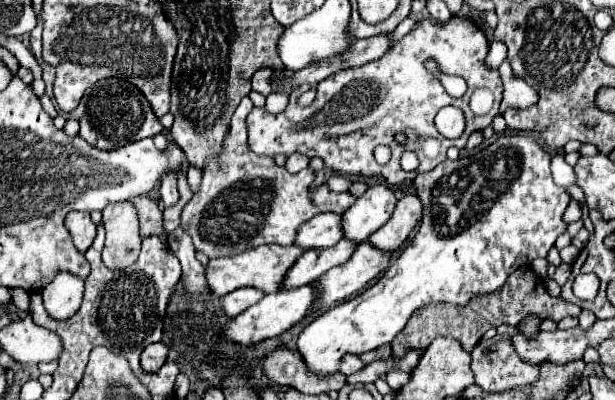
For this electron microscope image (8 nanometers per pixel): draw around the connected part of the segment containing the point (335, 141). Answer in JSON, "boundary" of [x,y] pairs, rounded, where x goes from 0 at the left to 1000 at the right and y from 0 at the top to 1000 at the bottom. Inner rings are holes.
{"boundary":[[[735,40],[725,60],[709,60],[702,50],[680,50],[676,65],[650,100],[644,105],[634,130],[628,130],[628,140],[621,140],[618,150],[605,150],[602,160],[592,160],[585,170],[566,170],[566,175],[556,175],[550,185],[540,185],[533,190],[530,200],[524,200],[517,215],[514,215],[514,245],[504,265],[488,265],[485,260],[485,245],[488,235],[494,235],[504,215],[501,210],[491,210],[485,220],[475,225],[472,235],[472,260],[468,270],[459,280],[459,285],[439,285],[433,270],[413,270],[400,300],[403,310],[403,365],[416,380],[416,385],[433,385],[433,390],[449,390],[449,385],[462,385],[462,390],[472,390],[478,380],[485,385],[494,385],[501,395],[524,395],[527,400],[527,415],[543,430],[543,435],[553,435],[553,440],[589,440],[589,445],[608,445],[608,370],[615,360],[628,360],[637,370],[637,400],[631,405],[631,415],[621,415],[621,435],[624,435],[624,450],[634,460],[634,465],[654,465],[657,455],[670,455],[680,435],[686,430],[699,430],[706,415],[712,415],[722,395],[725,395],[725,375],[732,365],[741,365],[741,370],[754,370],[758,365],[758,350],[767,330],[774,325],[787,325],[790,315],[800,310],[810,270],[813,270],[813,255],[816,255],[816,195],[813,195],[813,180],[810,175],[800,175],[790,165],[790,135],[797,125],[797,105],[787,85],[787,75],[767,50],[767,45],[758,45],[758,40]],[[702,145],[709,150],[712,165],[719,165],[719,180],[725,185],[735,185],[735,190],[751,190],[761,210],[761,225],[751,245],[735,245],[725,235],[719,205],[693,175],[689,155]],[[774,220],[797,220],[803,230],[803,265],[800,265],[800,280],[790,285],[790,290],[774,290],[767,285],[764,265],[761,265],[761,250],[767,240],[767,230]],[[722,265],[745,265],[754,290],[758,290],[758,320],[754,320],[754,335],[741,350],[728,350],[722,345],[709,315],[706,315],[706,290],[712,285],[715,270]],[[654,330],[663,340],[663,360],[660,365],[650,365],[641,340]],[[685,343],[709,345],[715,355],[714,385],[707,395],[698,395],[686,383],[676,365],[678,353]],[[657,375],[673,375],[683,395],[683,420],[673,425],[673,430],[657,430],[650,420],[650,390]]]}

